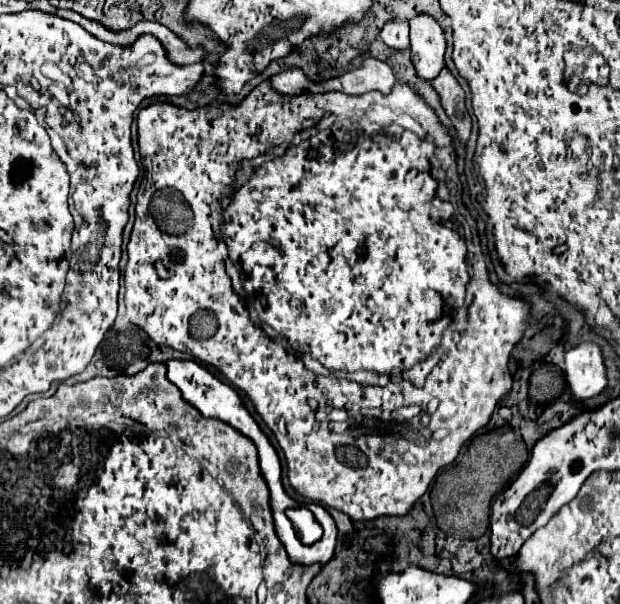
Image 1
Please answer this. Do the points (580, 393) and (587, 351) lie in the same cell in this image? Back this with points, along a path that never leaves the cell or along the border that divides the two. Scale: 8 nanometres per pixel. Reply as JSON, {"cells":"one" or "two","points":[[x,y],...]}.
{"cells":"one","points":[[578,374]]}

